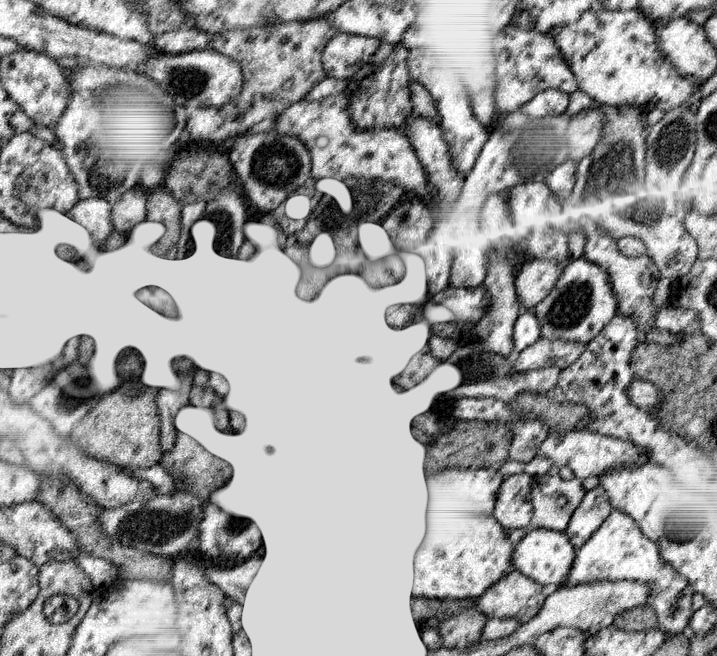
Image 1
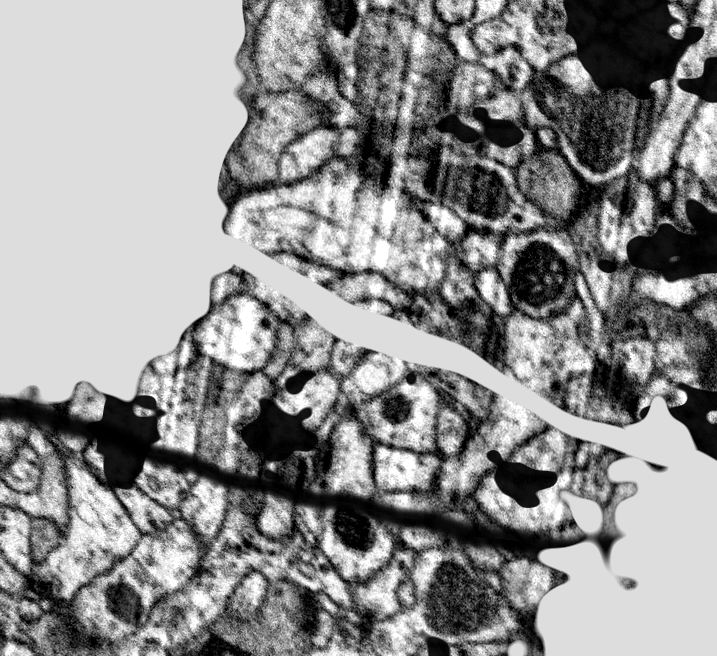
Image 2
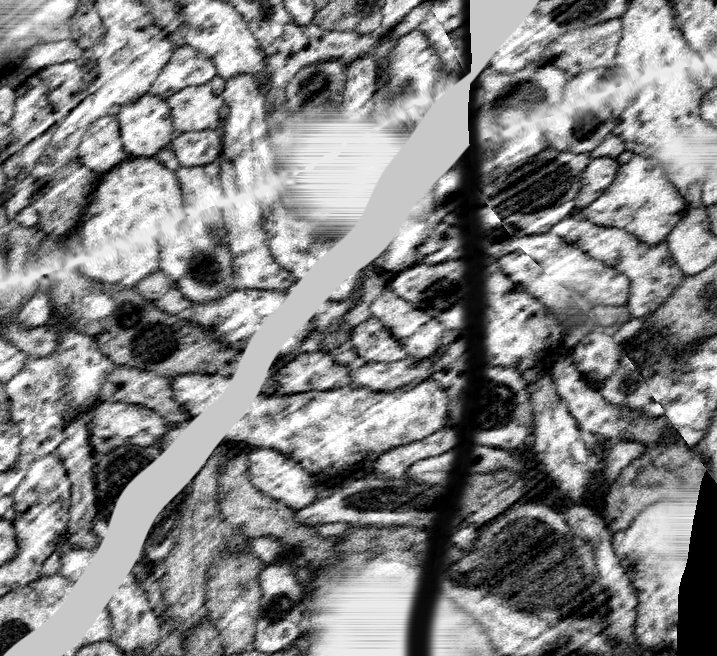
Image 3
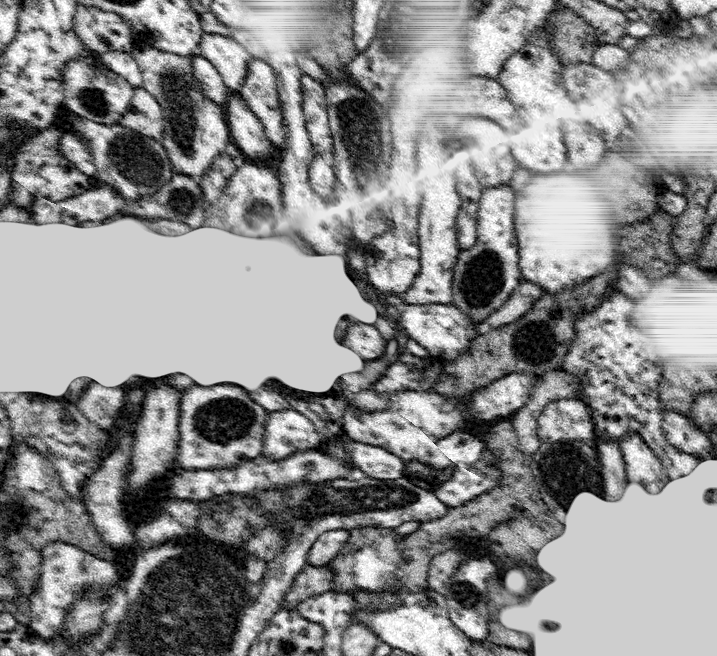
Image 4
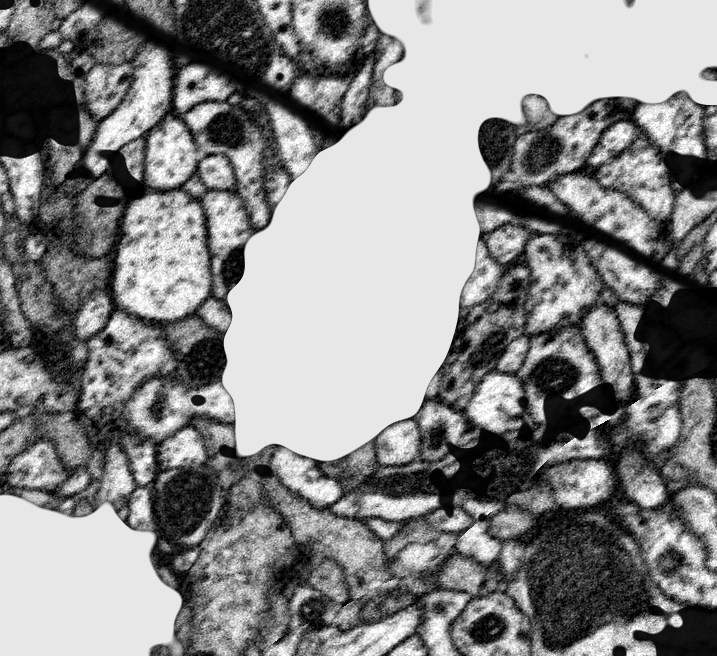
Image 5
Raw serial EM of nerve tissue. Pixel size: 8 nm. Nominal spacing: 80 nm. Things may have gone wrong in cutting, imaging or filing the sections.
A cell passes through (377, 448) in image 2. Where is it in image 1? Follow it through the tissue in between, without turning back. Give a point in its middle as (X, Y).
(531, 153)

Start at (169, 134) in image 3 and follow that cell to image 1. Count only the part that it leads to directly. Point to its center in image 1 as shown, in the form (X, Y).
(546, 556)

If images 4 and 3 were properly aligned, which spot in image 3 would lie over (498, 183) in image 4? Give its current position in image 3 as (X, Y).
(194, 168)

